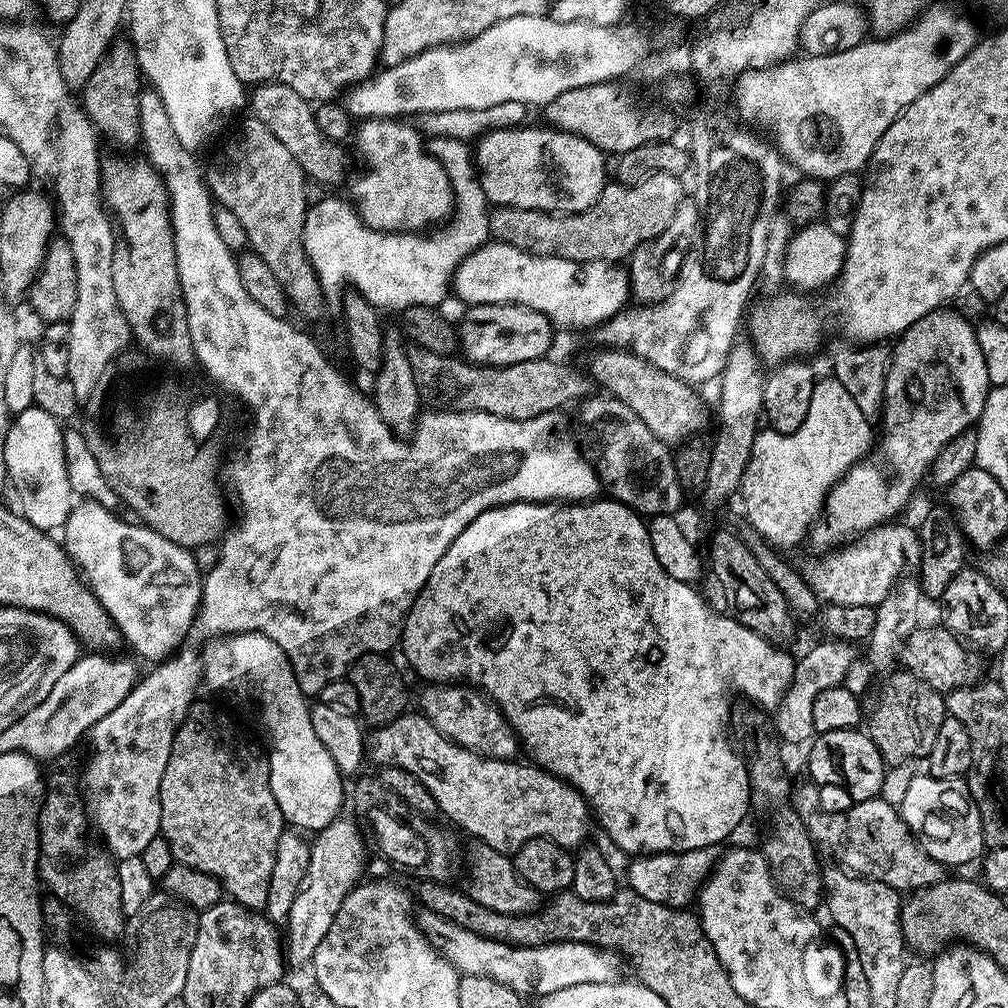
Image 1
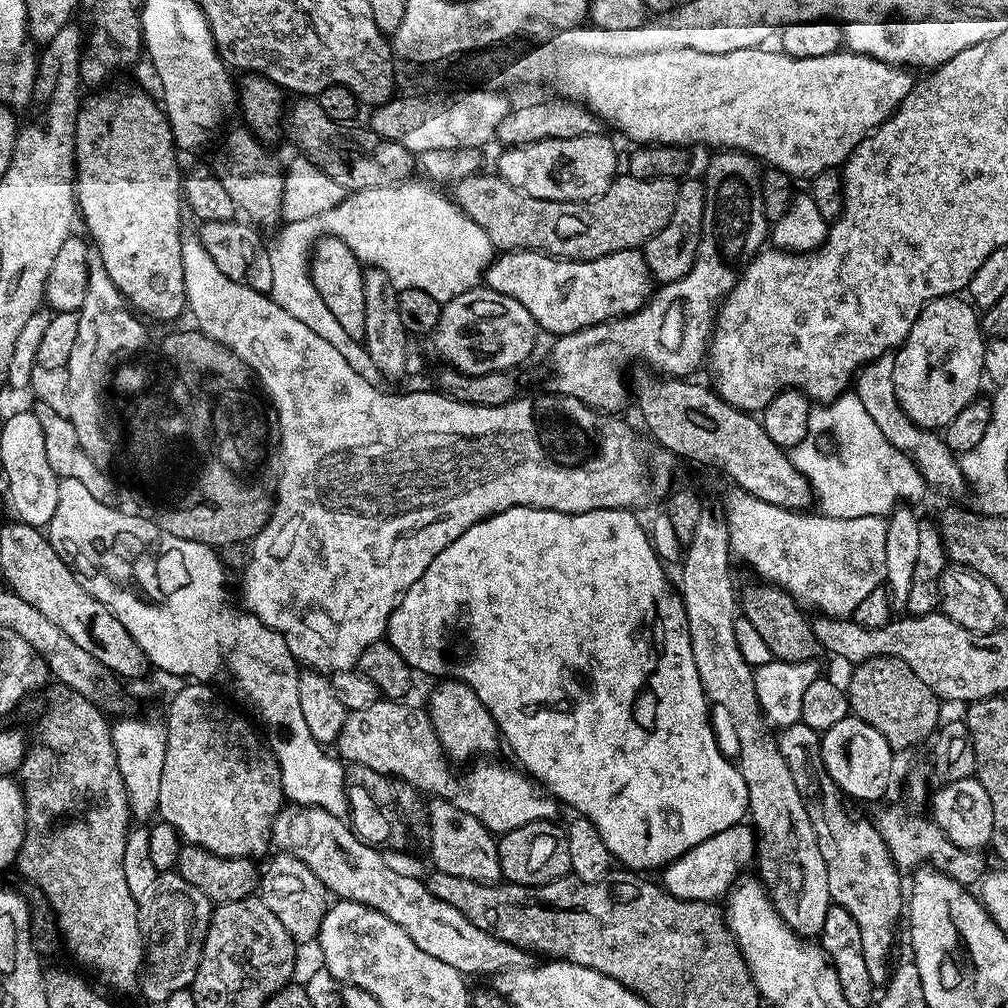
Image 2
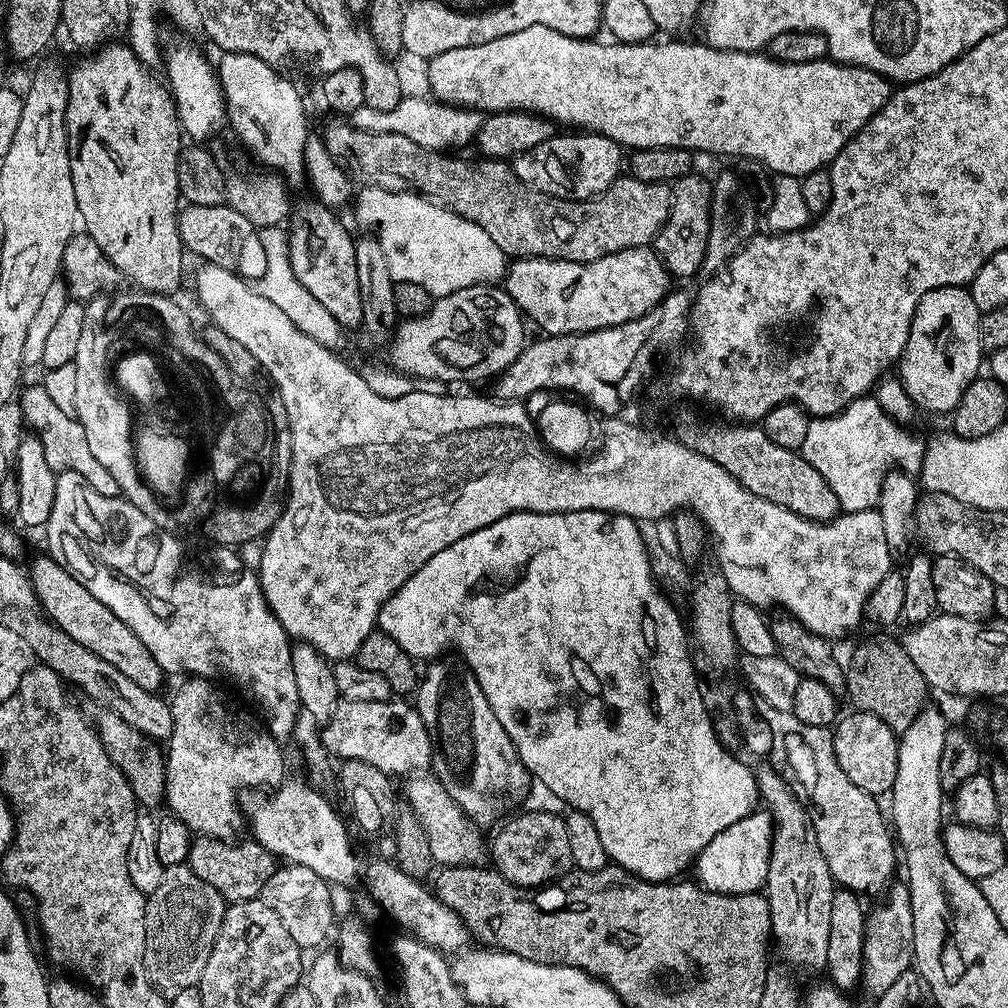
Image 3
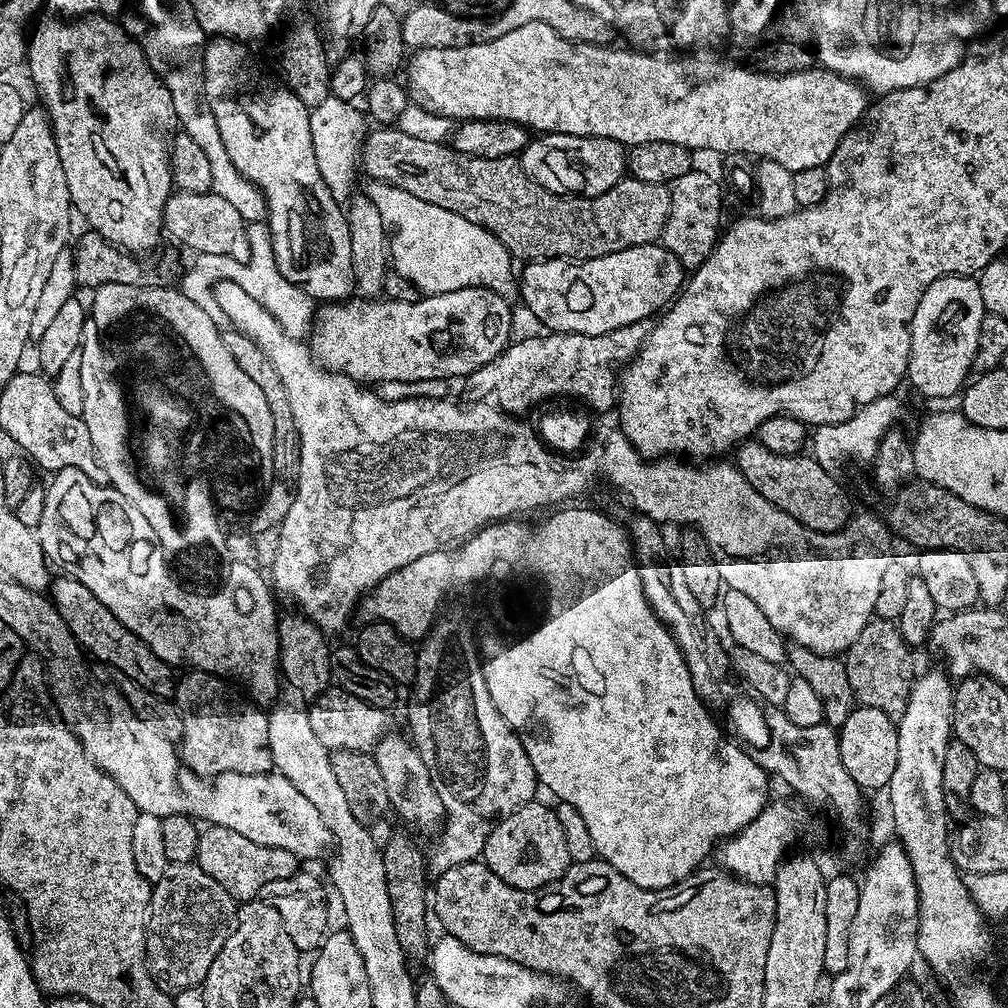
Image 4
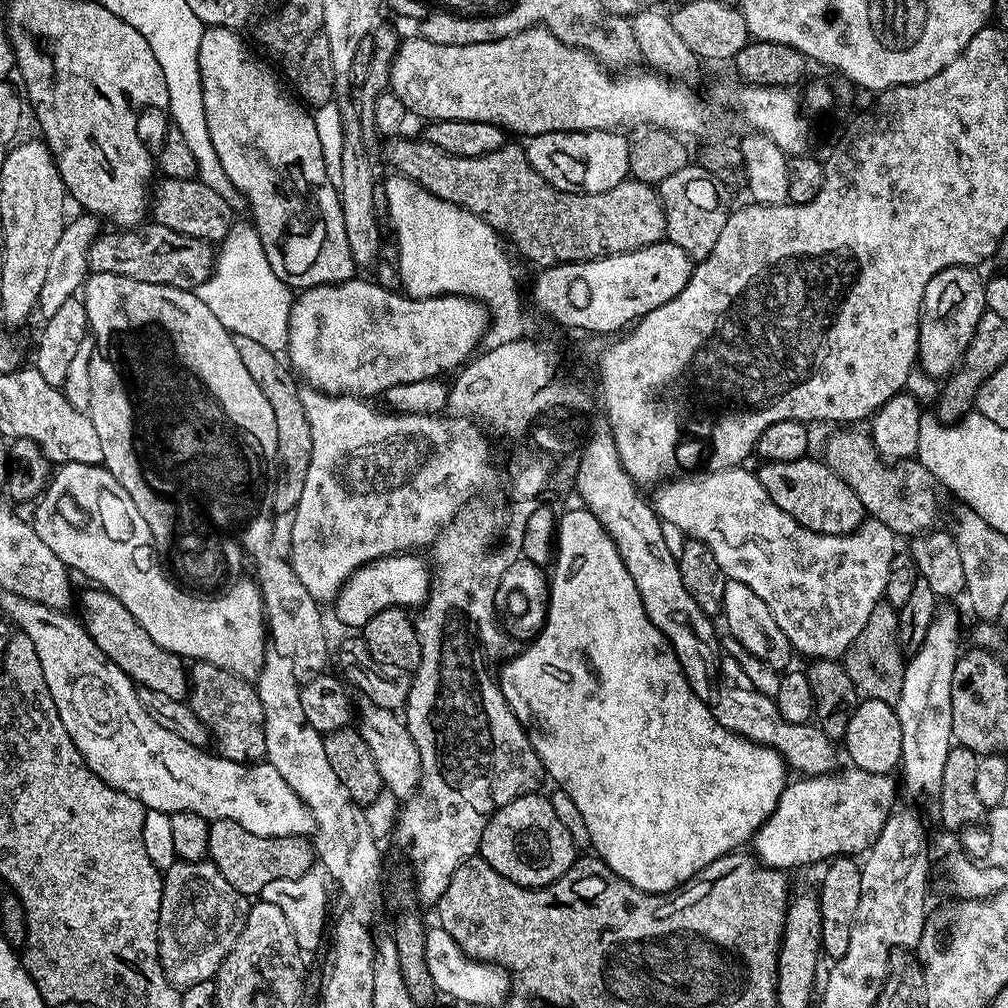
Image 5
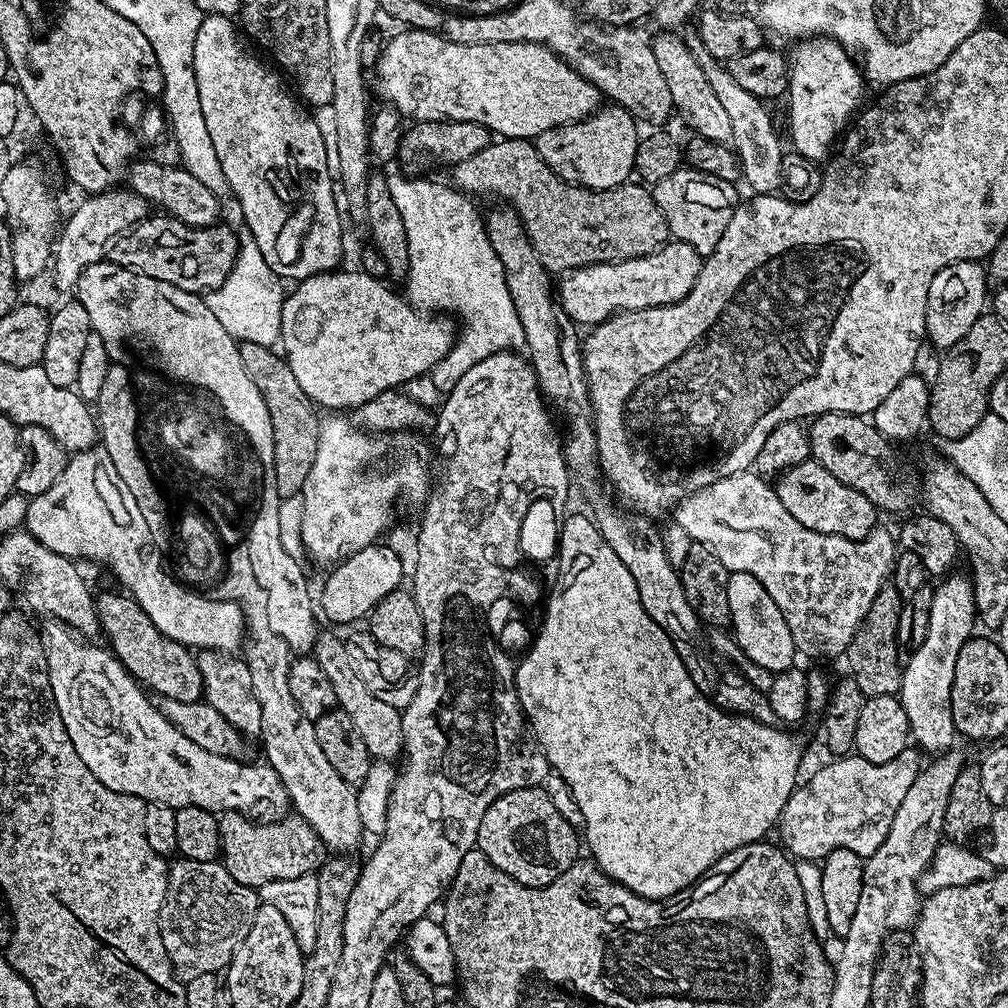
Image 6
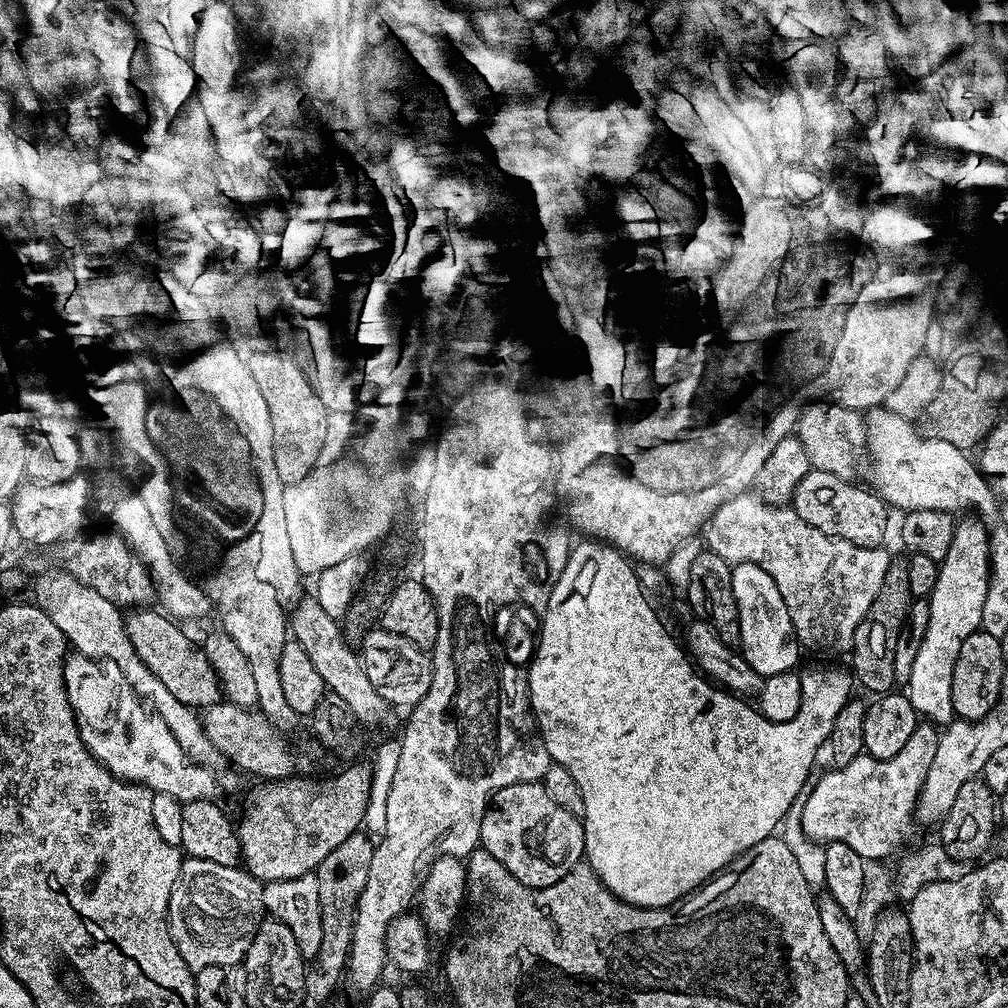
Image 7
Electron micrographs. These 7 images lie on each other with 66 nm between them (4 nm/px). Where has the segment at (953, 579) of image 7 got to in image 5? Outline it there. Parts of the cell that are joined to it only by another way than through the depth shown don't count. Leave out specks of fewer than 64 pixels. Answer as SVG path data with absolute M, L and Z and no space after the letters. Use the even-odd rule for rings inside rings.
M937 611L930 630L926 630L926 642L914 653L904 666L902 694L894 707L898 714L898 722L902 726L902 754L900 768L904 772L902 788L908 792L939 793L942 782L942 769L946 766L946 754L954 746L951 734L951 683L957 660L962 655L960 648L960 616L956 612Z

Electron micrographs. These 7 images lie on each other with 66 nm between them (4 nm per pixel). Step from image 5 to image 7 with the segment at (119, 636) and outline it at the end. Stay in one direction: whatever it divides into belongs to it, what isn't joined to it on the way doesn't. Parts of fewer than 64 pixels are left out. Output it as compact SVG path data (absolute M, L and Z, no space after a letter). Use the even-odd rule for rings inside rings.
M129 611L124 621L124 630L136 656L148 667L150 674L154 674L154 678L158 678L158 682L162 682L162 686L166 686L166 690L170 690L170 694L187 708L203 710L221 703L220 679L214 674L214 666L210 666L204 651L192 645L191 638L180 629L183 627L175 619L159 611L150 611Z

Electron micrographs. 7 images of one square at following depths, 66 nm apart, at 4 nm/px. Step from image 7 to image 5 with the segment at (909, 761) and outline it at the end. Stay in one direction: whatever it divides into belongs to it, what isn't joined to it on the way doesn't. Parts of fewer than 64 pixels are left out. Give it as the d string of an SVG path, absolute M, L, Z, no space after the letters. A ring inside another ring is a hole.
M851 766L845 768L845 772L809 775L796 778L793 784L785 783L776 809L754 837L754 855L761 864L789 870L803 864L823 865L833 858L856 858L867 853L897 807L898 784L892 781L891 775L870 774Z

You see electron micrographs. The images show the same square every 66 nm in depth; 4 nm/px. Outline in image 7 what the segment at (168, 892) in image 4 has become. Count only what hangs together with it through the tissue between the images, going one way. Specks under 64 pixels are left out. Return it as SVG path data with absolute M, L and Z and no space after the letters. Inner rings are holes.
M183 859L180 877L170 894L167 908L168 929L171 940L182 955L183 961L195 974L208 966L229 968L239 965L248 952L249 944L265 917L263 885L248 873L243 874L239 867L222 866L202 859Z

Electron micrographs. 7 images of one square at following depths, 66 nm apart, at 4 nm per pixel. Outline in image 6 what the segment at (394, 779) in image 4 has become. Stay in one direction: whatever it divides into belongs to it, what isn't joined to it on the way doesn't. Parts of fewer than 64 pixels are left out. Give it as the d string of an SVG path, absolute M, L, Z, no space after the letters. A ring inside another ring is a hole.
M321 633L316 637L314 659L318 666L326 673L331 686L334 687L334 694L337 705L350 715L350 720L358 729L358 734L363 738L366 748L373 756L373 759L395 761L396 756L403 753L404 748L404 727L401 718L401 709L384 703L367 690L365 682L359 677L350 656L346 651L343 639L336 639L328 634Z

